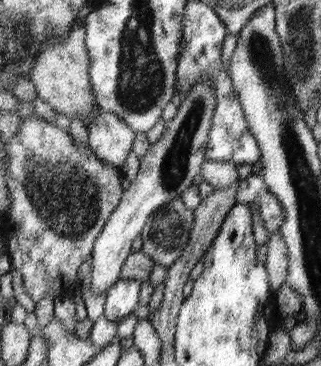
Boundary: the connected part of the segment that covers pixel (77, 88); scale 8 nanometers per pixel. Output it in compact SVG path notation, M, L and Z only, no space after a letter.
M80 21L76 22L68 36L43 44L39 58L36 58L29 79L38 96L60 114L87 119L98 105L95 90L91 84L91 56L86 44L86 30Z

